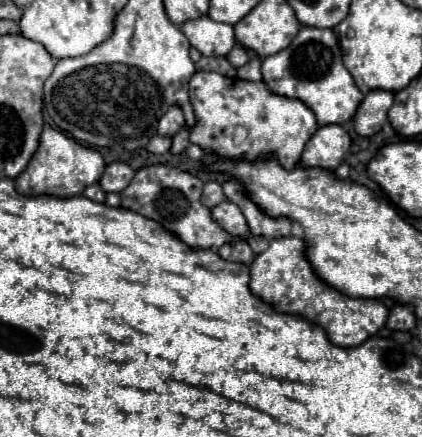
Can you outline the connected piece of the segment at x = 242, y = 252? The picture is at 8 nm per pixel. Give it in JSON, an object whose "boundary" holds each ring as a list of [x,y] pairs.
{"boundary":[[[247,241],[225,243],[217,253],[219,253],[221,257],[225,257],[227,261],[239,261],[239,263],[245,263],[245,265],[249,265],[249,263],[253,261],[253,257],[255,257]]]}

